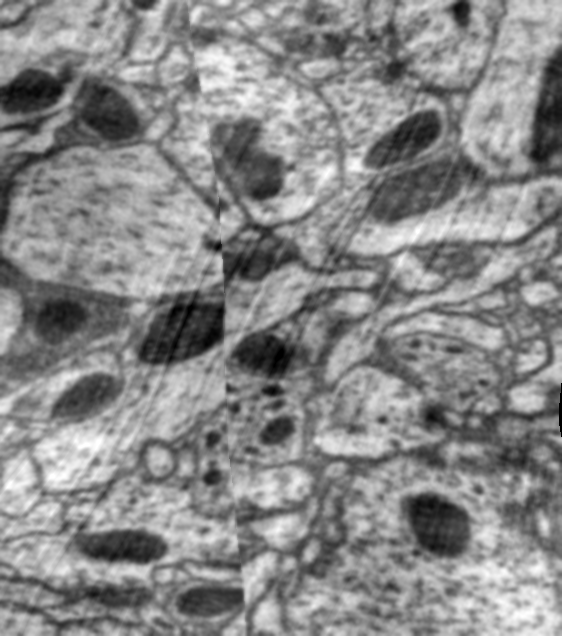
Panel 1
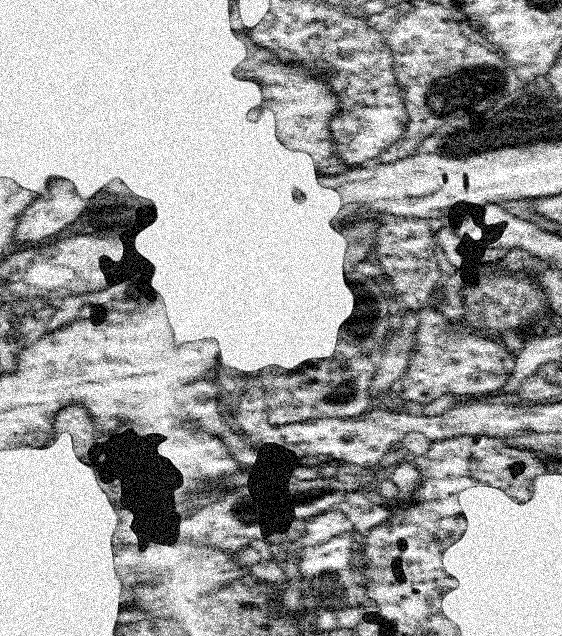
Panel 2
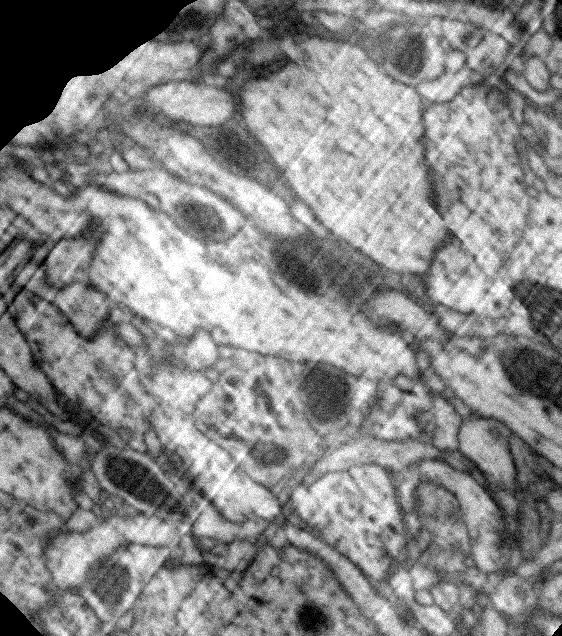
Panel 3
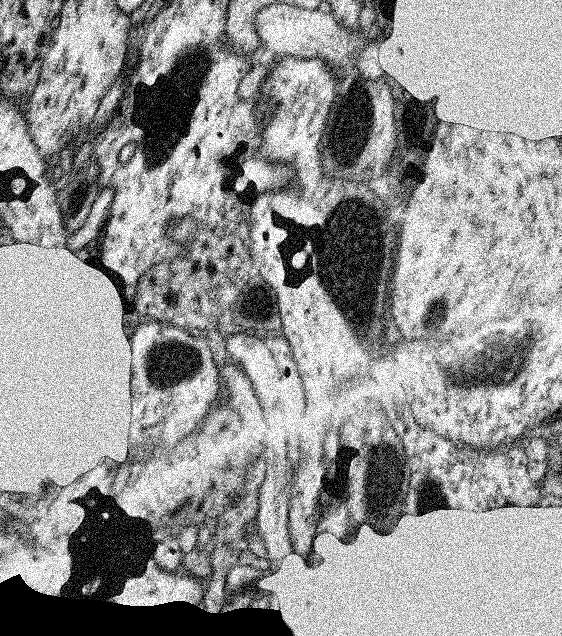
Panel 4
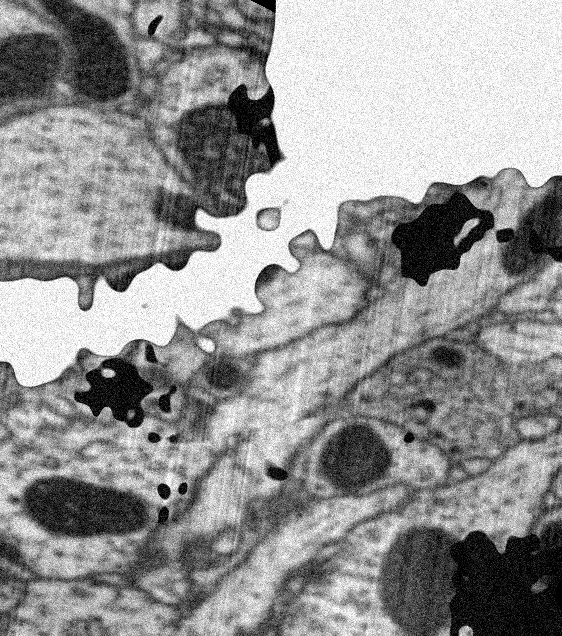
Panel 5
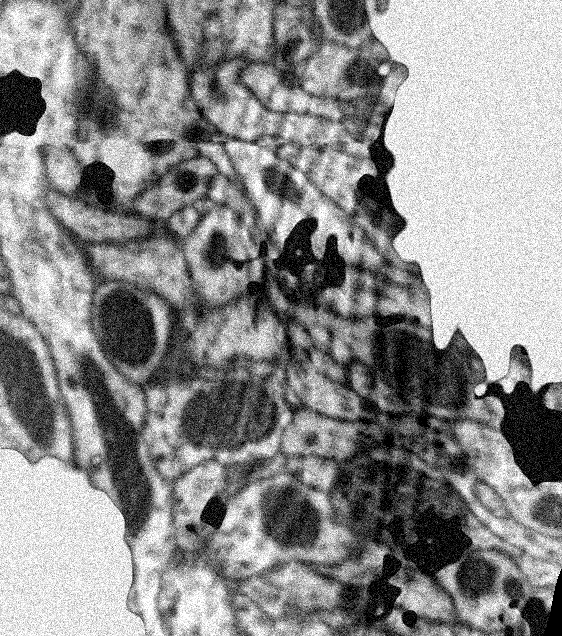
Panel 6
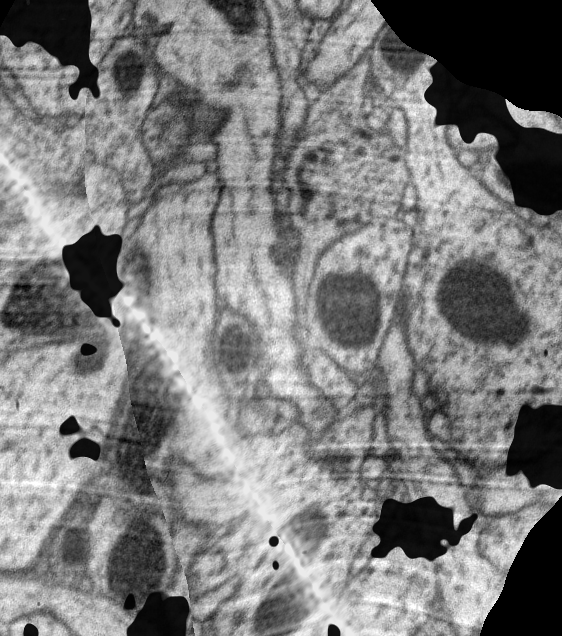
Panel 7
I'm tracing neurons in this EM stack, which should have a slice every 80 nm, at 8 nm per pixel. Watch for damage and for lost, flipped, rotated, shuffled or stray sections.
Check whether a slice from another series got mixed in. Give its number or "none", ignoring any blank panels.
6

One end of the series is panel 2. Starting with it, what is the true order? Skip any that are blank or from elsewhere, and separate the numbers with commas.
2, 3, 1, 4, 7, 5

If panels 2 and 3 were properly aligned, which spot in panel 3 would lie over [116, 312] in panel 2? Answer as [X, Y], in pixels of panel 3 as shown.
[176, 224]

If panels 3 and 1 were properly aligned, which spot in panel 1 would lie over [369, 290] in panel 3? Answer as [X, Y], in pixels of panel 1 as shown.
[233, 273]

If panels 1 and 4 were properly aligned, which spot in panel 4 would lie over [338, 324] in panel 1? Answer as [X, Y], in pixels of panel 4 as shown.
[262, 387]

